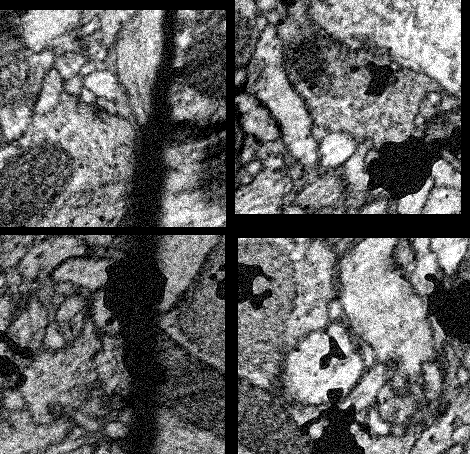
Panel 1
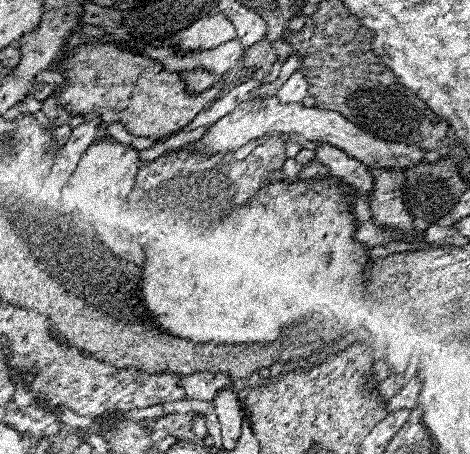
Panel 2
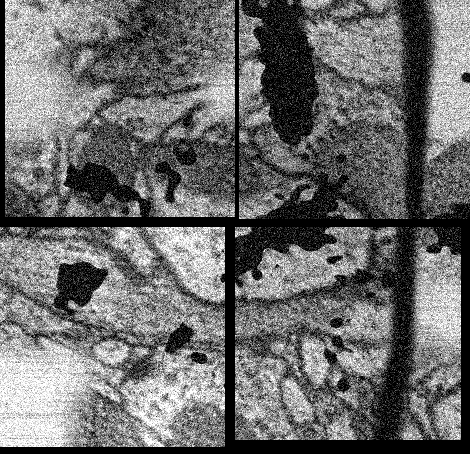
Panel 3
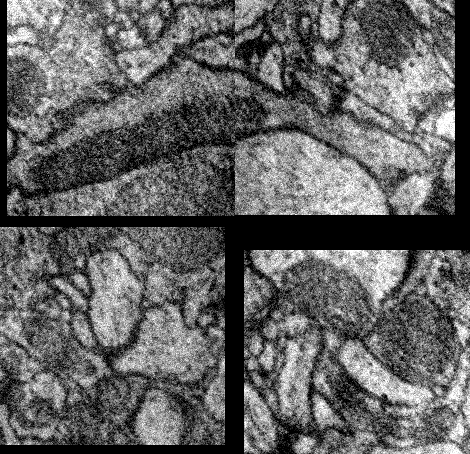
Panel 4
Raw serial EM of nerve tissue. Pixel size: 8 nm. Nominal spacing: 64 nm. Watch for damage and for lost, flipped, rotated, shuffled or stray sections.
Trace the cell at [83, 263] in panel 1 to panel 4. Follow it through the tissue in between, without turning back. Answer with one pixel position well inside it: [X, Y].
[269, 71]

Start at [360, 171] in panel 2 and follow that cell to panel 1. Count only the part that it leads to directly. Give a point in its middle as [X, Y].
[256, 121]

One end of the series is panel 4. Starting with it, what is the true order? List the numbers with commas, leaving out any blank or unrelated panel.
4, 3, 1, 2

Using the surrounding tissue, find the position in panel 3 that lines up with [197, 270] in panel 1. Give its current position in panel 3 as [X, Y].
[348, 195]

